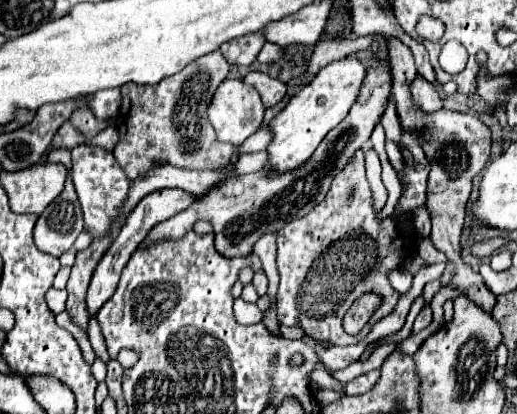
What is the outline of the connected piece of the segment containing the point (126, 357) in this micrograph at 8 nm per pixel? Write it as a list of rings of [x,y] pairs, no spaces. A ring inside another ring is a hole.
[[[122,349],[122,351],[118,353],[118,357],[116,357],[116,361],[120,361],[120,365],[122,365],[124,369],[134,367],[138,359],[140,359],[140,355],[138,355],[136,351],[132,351],[132,349]]]

